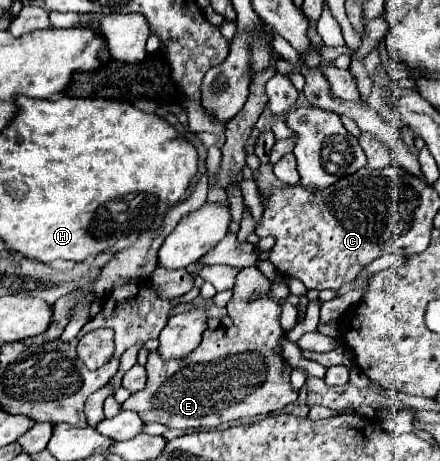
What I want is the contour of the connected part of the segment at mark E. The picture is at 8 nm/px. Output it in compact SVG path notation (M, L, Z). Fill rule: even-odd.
M258 267L240 269L232 289L234 299L226 307L232 325L206 329L202 343L184 359L164 361L156 351L150 353L146 387L132 393L122 409L140 413L144 423L156 421L172 429L198 429L268 415L296 401L298 391L292 389L284 373L280 303L270 297L270 287L272 281ZM250 295L256 295L256 301L248 303Z

